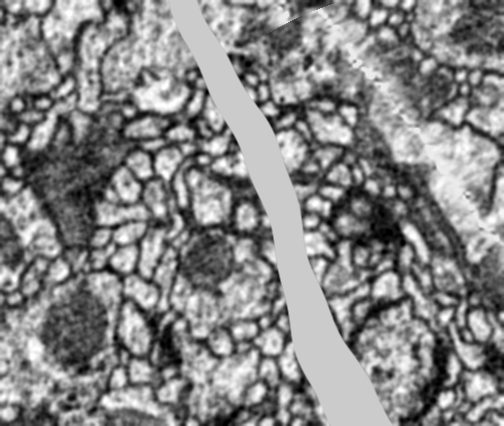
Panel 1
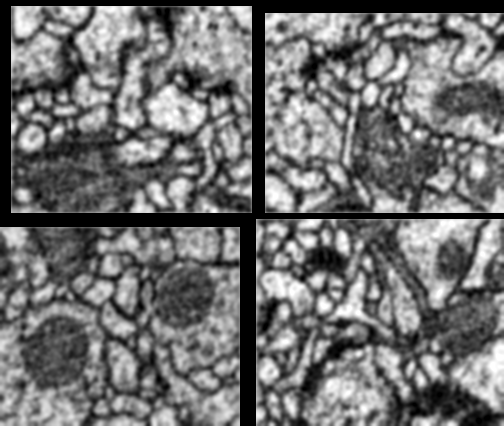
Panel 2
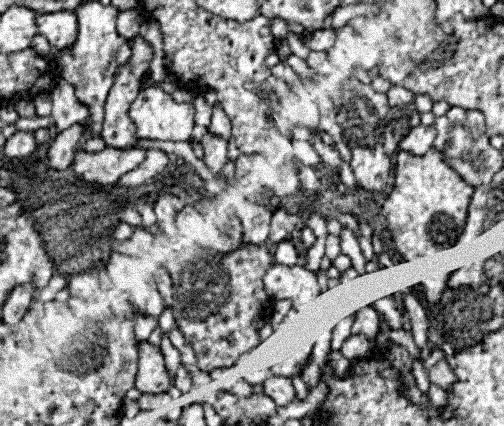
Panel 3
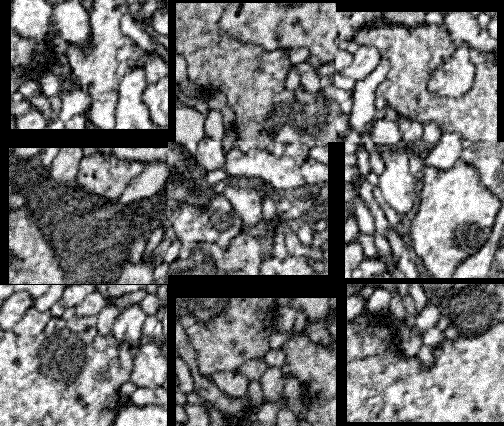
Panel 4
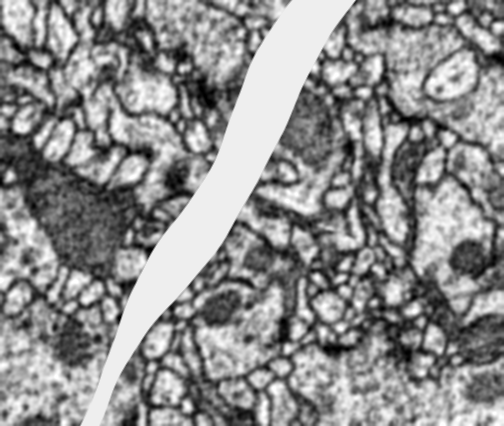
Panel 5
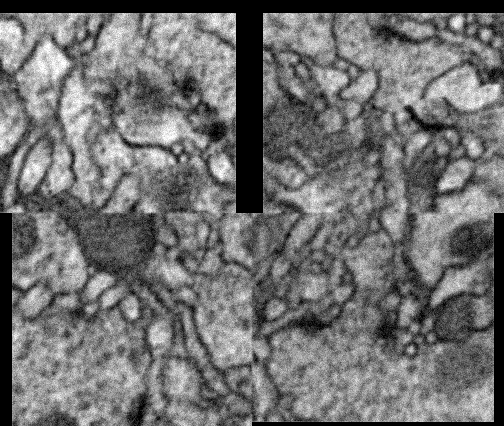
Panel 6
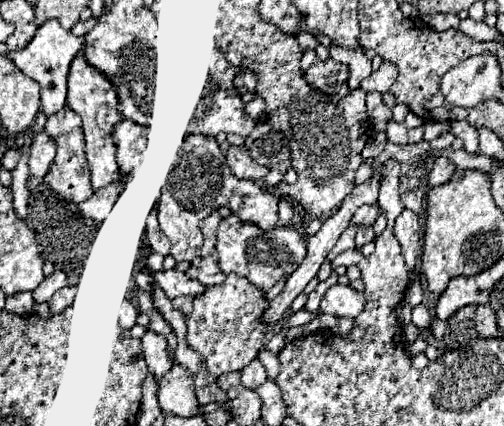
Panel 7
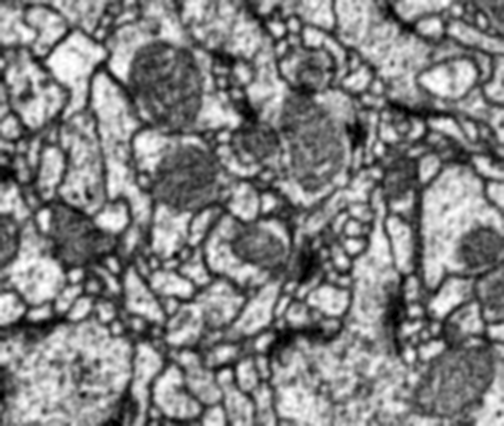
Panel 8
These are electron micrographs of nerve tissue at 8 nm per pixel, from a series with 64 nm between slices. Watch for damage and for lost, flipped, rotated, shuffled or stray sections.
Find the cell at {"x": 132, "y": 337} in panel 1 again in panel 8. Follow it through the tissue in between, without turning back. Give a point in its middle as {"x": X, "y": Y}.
{"x": 168, "y": 391}

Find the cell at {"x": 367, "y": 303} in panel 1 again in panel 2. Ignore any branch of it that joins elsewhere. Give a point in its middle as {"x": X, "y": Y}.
{"x": 324, "y": 346}

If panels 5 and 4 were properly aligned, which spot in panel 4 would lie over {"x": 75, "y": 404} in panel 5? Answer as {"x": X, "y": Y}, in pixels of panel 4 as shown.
{"x": 64, "y": 414}

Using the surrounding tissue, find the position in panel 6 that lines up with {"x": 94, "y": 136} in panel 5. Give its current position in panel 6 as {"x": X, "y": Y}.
{"x": 72, "y": 158}

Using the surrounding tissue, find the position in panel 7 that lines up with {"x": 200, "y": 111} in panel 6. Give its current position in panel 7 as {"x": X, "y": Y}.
{"x": 247, "y": 99}

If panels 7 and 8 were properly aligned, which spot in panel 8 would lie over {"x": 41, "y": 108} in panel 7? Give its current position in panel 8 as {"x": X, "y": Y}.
{"x": 59, "y": 112}

